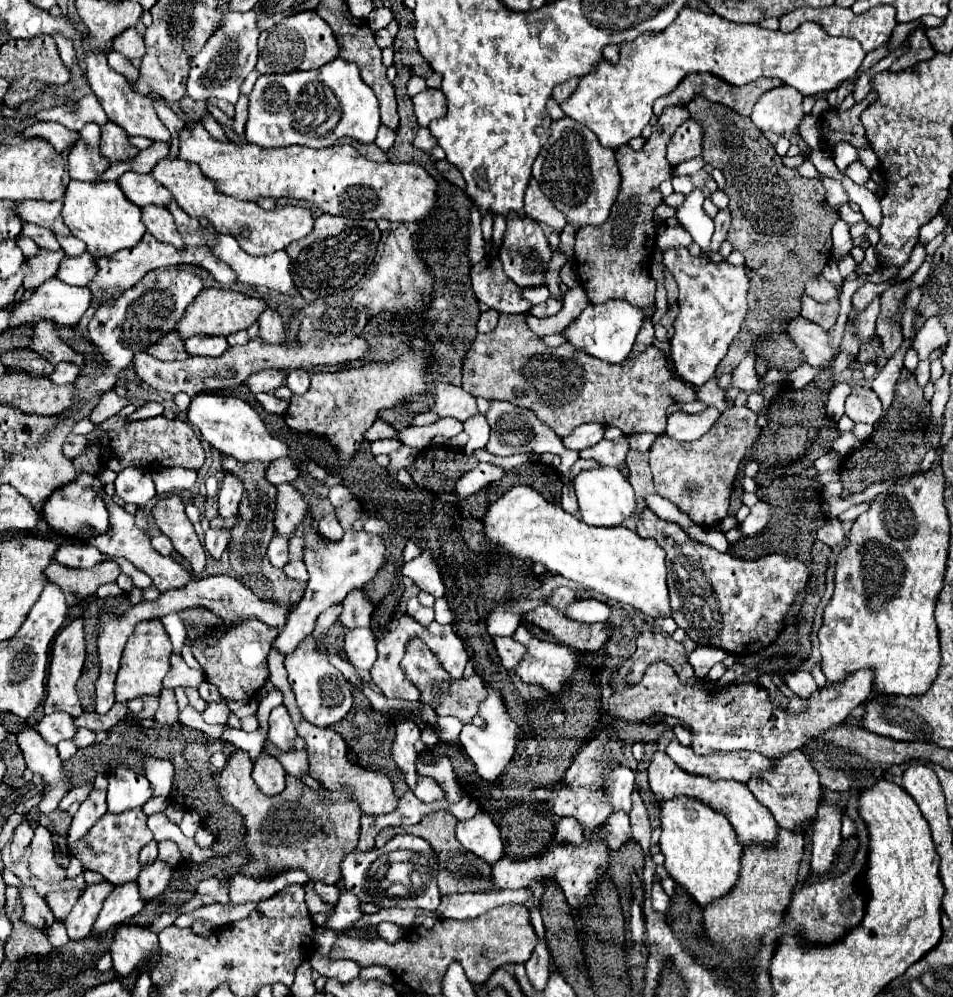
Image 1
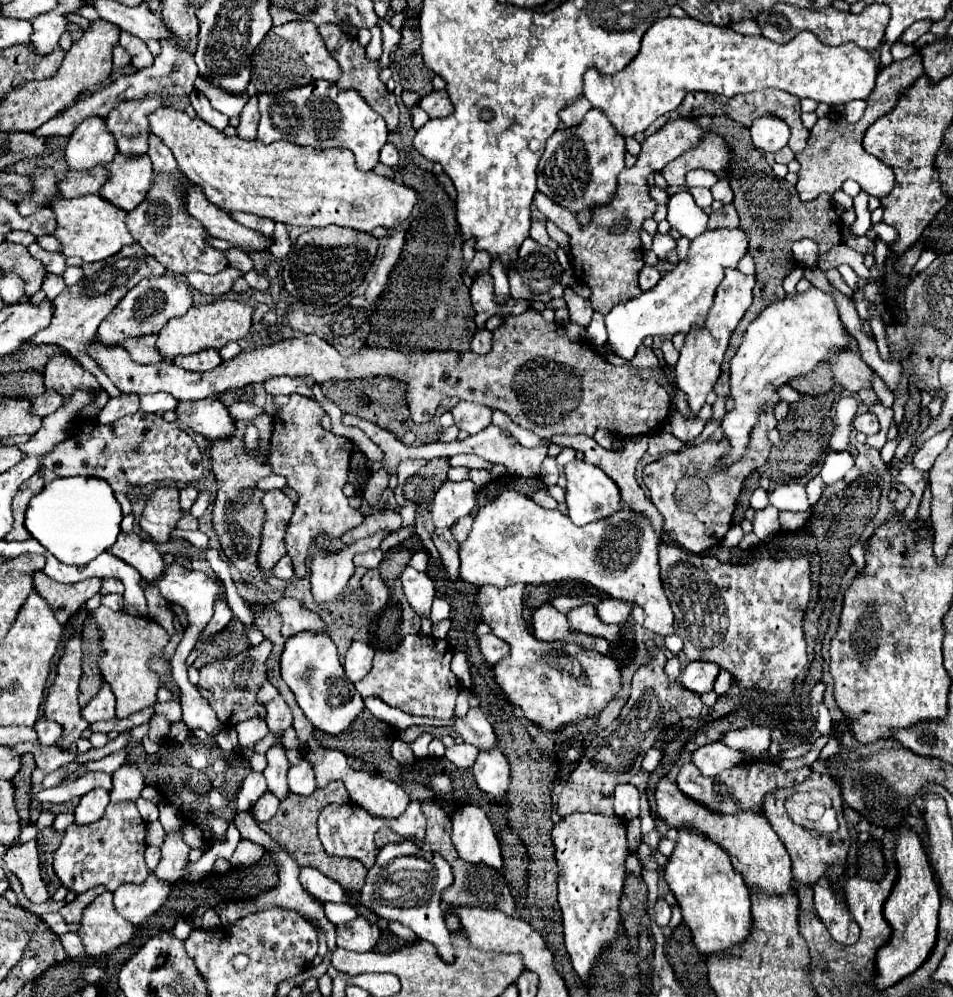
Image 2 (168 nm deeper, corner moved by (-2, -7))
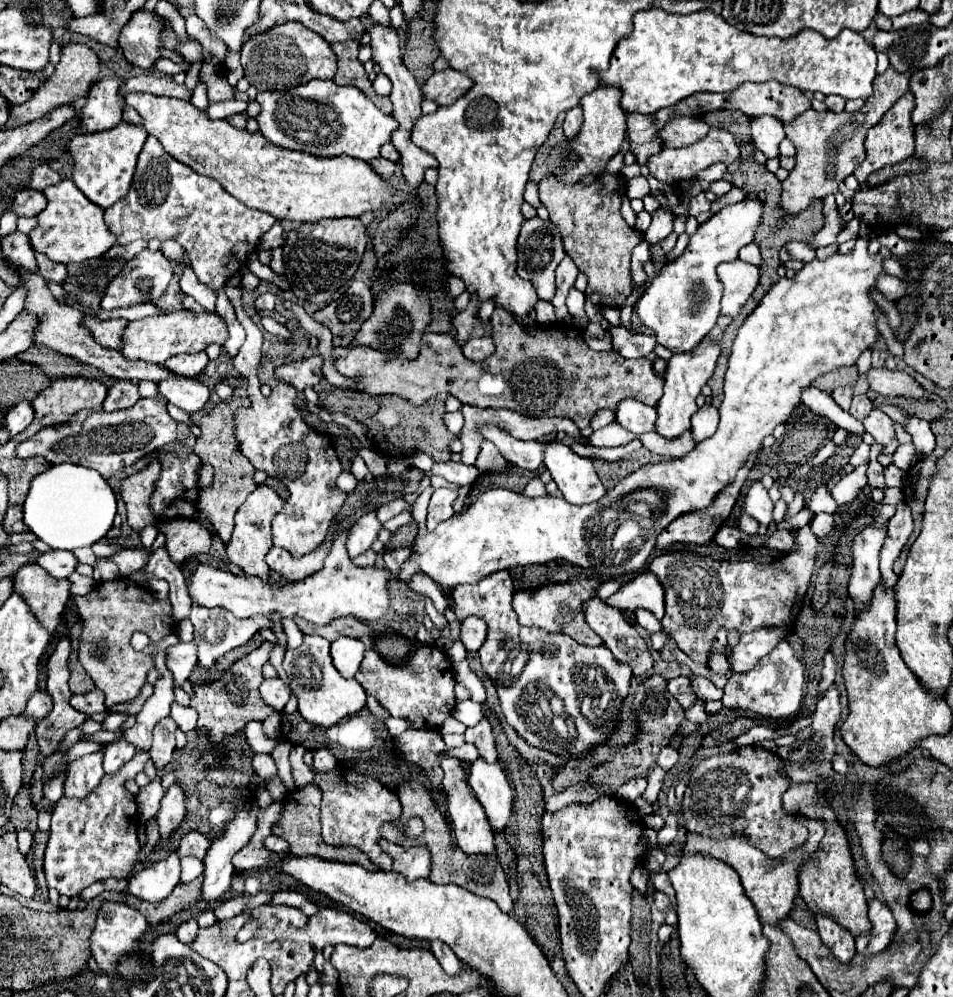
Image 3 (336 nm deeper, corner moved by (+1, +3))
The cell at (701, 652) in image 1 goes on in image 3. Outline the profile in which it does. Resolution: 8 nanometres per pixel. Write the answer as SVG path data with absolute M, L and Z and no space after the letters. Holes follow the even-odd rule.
M691 675L689 679L691 679L691 687L697 693L697 697L707 699L707 701L709 699L721 699L723 697L723 691L719 687L715 687L713 681L709 681L705 677L697 677L697 675Z

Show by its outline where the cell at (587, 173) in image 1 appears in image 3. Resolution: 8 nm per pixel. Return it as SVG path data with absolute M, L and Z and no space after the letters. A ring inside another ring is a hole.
M601 85L593 93L587 93L581 99L583 107L583 123L577 137L565 139L563 143L555 145L547 155L547 169L553 177L561 177L565 183L577 183L585 175L599 175L605 171L607 163L619 153L625 131L627 131L627 115L619 107L619 89Z

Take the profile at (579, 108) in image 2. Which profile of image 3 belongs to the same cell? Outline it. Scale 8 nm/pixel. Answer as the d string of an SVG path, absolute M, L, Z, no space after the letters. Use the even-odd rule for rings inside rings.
M577 105L573 109L567 111L565 115L565 121L563 121L563 133L565 137L575 137L579 127L581 127L581 121L583 121L583 109Z

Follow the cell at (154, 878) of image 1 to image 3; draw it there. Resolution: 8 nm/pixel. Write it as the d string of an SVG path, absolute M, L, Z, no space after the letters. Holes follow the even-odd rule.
M171 785L169 791L165 793L165 797L161 801L161 809L155 817L161 837L169 839L173 835L173 831L181 825L183 817L185 817L185 793L179 785Z

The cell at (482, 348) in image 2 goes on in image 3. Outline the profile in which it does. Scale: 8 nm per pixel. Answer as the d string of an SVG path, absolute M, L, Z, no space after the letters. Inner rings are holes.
M473 337L463 343L463 355L469 361L483 361L495 351L491 337Z

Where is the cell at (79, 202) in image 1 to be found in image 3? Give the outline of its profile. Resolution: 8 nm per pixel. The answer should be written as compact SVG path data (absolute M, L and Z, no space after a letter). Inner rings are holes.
M71 179L59 181L45 189L49 199L47 207L37 215L39 227L29 233L31 245L35 251L45 253L55 263L83 263L85 259L93 259L103 255L115 243L113 231L105 225L105 211L99 205L93 205Z

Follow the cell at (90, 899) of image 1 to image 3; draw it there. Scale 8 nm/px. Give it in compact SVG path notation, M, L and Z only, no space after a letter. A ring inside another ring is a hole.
M103 901L103 905L101 905L101 909L97 911L97 923L95 923L95 929L93 929L93 933L91 933L91 939L89 939L89 945L91 945L91 955L95 957L95 961L99 963L99 967L107 973L107 975L119 975L119 977L125 977L125 979L129 979L129 981L133 981L133 979L137 979L137 977L141 977L141 961L137 959L137 957L133 957L133 959L129 959L127 961L127 953L129 951L139 951L137 949L137 939L143 935L147 931L147 921L145 921L145 917L137 911L137 909L133 909L133 907L129 907L129 905L125 905L125 903L111 903L111 901Z

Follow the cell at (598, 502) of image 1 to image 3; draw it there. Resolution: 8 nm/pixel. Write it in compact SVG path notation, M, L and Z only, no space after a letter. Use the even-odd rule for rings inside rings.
M561 441L547 443L543 465L559 485L561 495L571 505L597 503L607 489L589 457L581 457Z

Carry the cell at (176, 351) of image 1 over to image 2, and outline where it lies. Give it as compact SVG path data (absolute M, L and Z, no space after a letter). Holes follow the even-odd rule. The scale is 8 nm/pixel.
M142 335L142 337L128 337L122 341L122 347L132 355L136 363L160 363L160 353L154 347L156 335Z

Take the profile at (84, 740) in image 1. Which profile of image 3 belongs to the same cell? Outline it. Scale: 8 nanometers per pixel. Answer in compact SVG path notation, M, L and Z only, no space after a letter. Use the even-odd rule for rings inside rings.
M109 713L101 725L103 725L105 729L109 729L109 731L117 731L125 719L127 719L127 715L121 715L121 713Z

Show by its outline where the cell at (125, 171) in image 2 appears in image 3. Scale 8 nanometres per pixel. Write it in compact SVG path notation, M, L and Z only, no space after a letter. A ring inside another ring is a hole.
M119 123L115 129L89 133L89 135L75 135L69 143L69 153L75 161L73 181L75 185L99 207L107 209L109 205L117 203L125 193L129 193L129 185L133 181L133 169L137 165L137 157L147 141L145 127Z

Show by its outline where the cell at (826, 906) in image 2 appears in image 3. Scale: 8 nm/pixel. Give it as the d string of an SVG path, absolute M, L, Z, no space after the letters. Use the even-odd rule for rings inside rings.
M817 913L817 931L823 939L825 945L831 947L831 951L835 953L835 957L839 961L849 961L855 955L855 937L837 921L833 921L831 917L825 917L821 913Z

